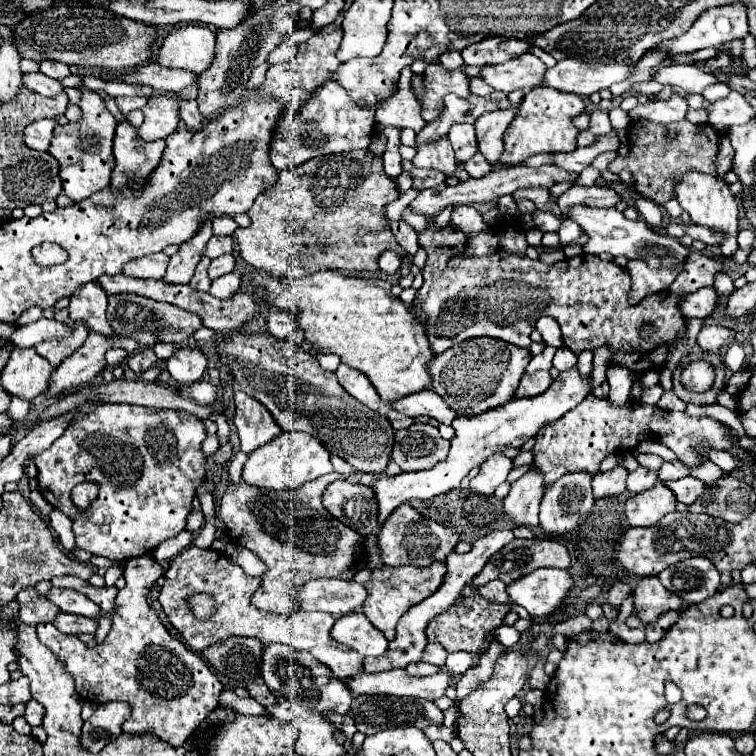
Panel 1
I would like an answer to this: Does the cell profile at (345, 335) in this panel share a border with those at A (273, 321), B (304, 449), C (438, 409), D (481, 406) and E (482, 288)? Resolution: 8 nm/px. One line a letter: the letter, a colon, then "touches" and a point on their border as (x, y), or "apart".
A: touches (291, 316)
B: apart
C: touches (409, 393)
D: touches (428, 372)
E: touches (423, 330)

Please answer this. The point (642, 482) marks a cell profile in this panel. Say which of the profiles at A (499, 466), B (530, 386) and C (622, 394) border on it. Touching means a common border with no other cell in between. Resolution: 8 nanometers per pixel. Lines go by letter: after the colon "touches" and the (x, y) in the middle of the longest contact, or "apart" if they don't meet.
A: apart
B: apart
C: apart

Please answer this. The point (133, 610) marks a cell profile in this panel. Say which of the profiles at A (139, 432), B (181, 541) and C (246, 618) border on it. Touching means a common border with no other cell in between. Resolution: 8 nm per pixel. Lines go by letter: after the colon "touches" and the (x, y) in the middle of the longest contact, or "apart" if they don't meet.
A: touches (138, 556)
B: touches (156, 560)
C: touches (188, 646)

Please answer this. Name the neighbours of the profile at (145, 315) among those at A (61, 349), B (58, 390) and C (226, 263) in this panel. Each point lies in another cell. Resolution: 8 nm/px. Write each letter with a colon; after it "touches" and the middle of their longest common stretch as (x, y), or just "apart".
A: apart
B: touches (129, 337)
C: apart

